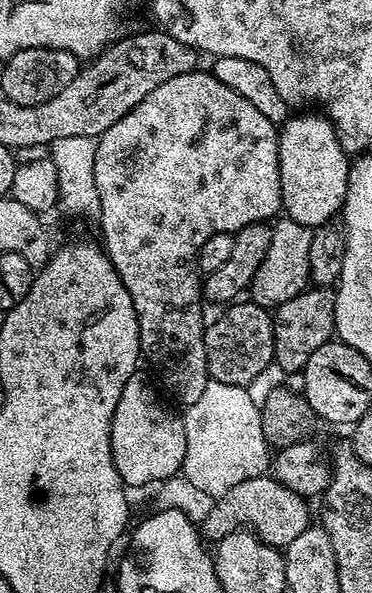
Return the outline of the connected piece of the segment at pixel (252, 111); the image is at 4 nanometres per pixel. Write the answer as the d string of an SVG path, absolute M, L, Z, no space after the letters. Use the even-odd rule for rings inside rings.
M196 69L175 76L159 85L159 89L151 89L131 113L124 115L111 129L99 136L98 153L95 155L95 183L98 185L99 201L101 202L101 235L105 238L103 250L113 263L113 268L119 273L127 293L131 293L131 301L135 305L135 313L139 321L139 337L141 338L141 353L150 359L162 371L161 379L165 387L181 402L182 408L195 405L199 397L203 397L203 389L210 381L207 369L207 349L205 348L205 329L207 319L201 316L203 304L203 279L197 270L197 254L207 241L207 237L215 237L215 233L235 233L252 223L263 223L272 220L282 210L281 206L281 170L279 169L279 131L247 97L239 97L235 89L227 89L223 81L219 81L208 70Z

